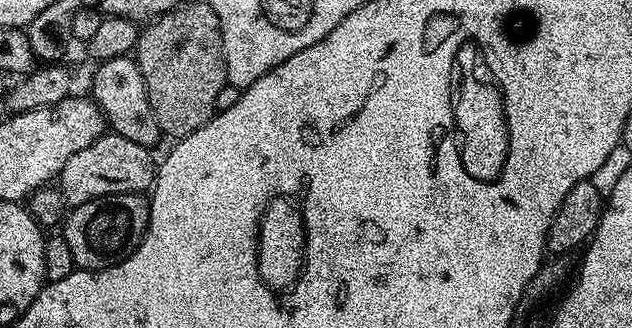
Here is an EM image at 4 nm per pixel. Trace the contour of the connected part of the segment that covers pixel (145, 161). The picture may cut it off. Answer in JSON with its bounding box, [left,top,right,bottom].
[56,133,156,208]

